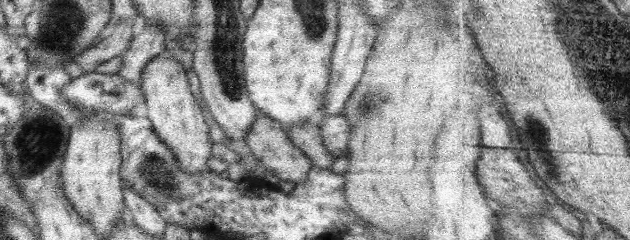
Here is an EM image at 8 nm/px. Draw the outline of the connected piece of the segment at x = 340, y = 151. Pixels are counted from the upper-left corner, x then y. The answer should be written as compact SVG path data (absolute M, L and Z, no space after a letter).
M324 115L318 122L321 144L333 157L329 169L334 173L345 172L347 166L346 150L349 136L349 125L344 116Z

